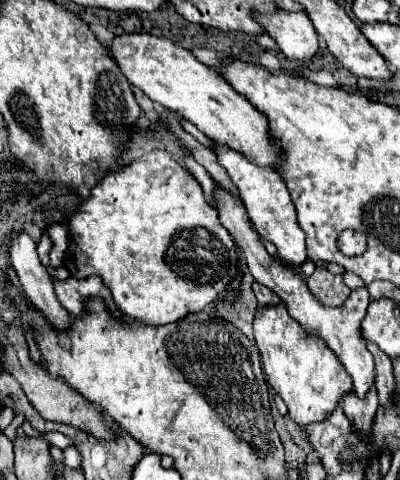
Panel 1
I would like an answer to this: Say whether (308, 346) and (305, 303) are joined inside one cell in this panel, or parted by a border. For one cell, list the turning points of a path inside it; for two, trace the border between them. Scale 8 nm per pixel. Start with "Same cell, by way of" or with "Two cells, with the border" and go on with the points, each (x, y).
Two cells, with the border (281, 302), (285, 305), (288, 313), (310, 335), (316, 336), (317, 340), (321, 340), (325, 348), (328, 348), (329, 352), (332, 352), (334, 356)

